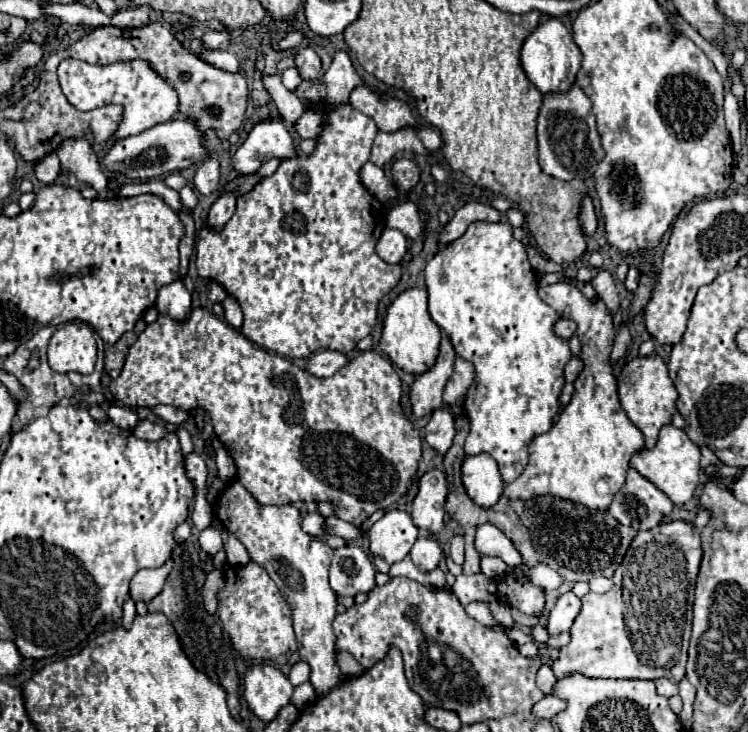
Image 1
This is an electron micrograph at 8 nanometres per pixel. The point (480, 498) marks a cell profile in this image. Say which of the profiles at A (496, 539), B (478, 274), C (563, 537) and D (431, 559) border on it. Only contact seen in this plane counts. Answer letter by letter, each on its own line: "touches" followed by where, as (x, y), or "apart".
A: apart
B: touches (493, 459)
C: touches (467, 493)
D: apart

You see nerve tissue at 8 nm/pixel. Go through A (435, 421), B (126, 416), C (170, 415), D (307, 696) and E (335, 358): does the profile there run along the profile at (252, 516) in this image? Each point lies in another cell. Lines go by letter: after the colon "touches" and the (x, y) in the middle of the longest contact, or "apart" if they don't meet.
A: apart
B: apart
C: apart
D: touches (313, 687)
E: apart

